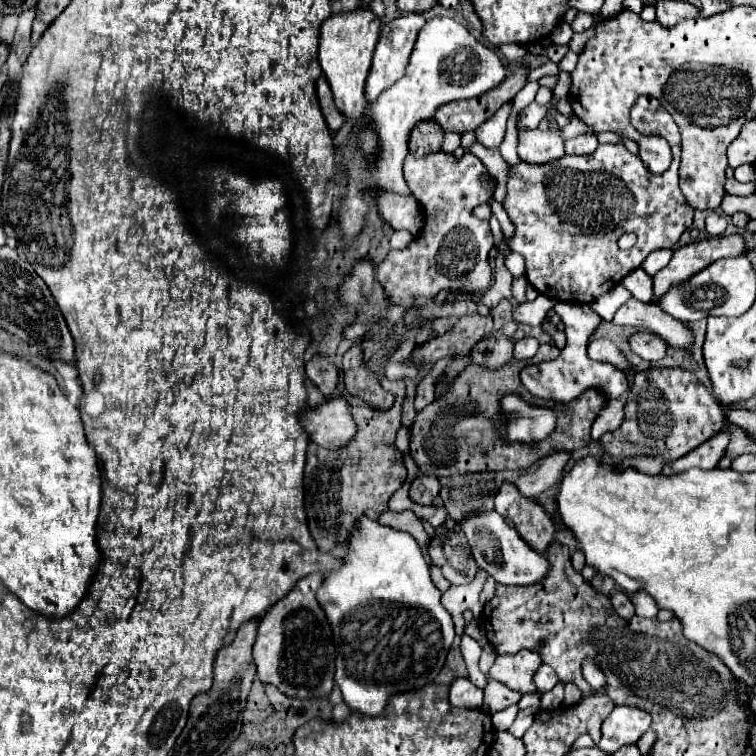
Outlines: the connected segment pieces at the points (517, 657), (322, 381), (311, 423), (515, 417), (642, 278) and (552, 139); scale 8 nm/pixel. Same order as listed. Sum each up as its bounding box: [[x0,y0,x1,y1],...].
[[489,650,541,694],[305,356,337,396],[301,398,355,448],[499,392,557,446],[621,268,655,302],[517,130,565,164]]

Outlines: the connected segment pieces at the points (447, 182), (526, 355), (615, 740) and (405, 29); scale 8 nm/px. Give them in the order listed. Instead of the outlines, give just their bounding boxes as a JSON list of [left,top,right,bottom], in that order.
[[377,152,497,304],[515,336,539,360],[597,706,651,752],[367,13,426,102]]

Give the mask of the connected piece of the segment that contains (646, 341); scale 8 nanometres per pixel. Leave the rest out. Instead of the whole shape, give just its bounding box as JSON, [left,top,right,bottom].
[627,332,667,362]

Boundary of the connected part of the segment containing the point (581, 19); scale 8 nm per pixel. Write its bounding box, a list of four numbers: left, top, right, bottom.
[573,12,593,32]

